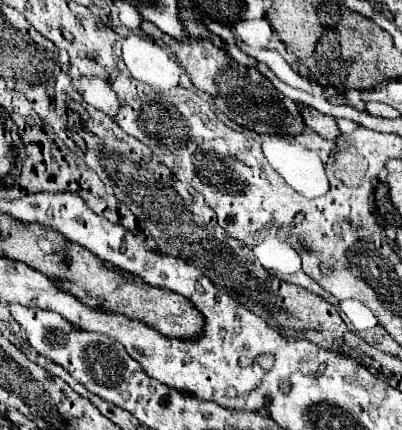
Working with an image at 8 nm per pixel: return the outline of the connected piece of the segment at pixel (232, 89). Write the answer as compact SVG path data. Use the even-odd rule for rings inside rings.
M162 35L162 41L172 49L176 61L186 69L194 87L198 87L204 93L210 93L214 105L234 123L248 127L256 133L268 133L268 135L302 133L304 121L300 119L298 105L292 99L282 97L282 93L276 91L276 87L266 77L262 77L254 67L238 65L224 49L212 45L206 39L190 37L188 41L186 39L176 41L168 35Z

